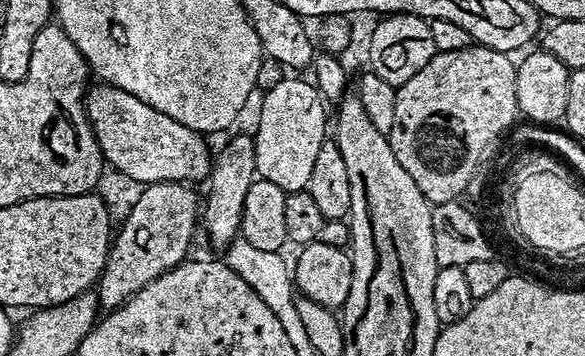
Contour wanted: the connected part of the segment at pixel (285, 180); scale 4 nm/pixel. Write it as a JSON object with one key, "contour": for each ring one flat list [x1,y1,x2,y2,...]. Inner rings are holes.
{"contour":[[309,79,278,80,266,92,258,112,258,129,252,132,255,170,261,179,288,192,305,192,320,146,328,138,327,101]]}

